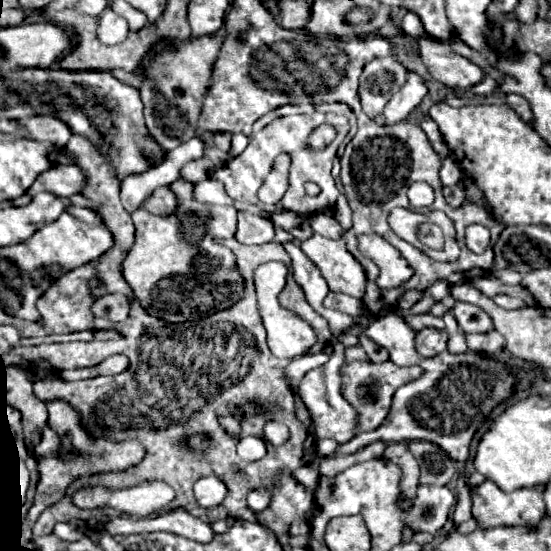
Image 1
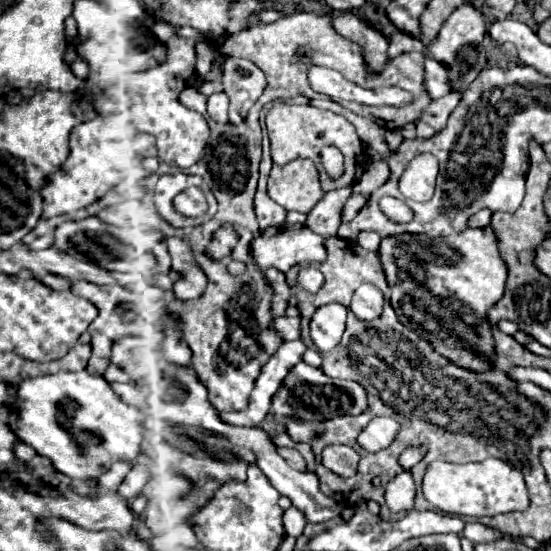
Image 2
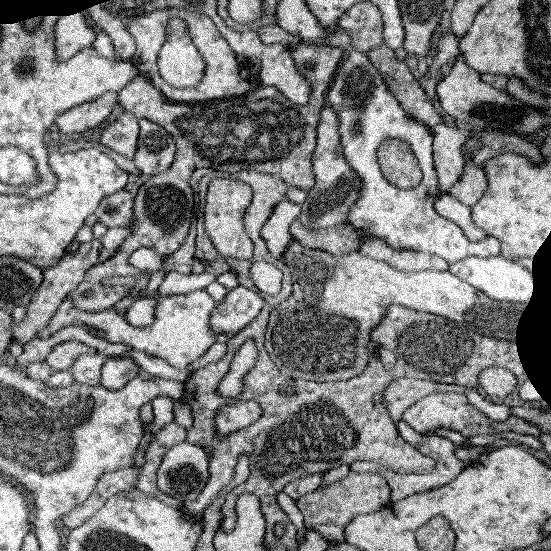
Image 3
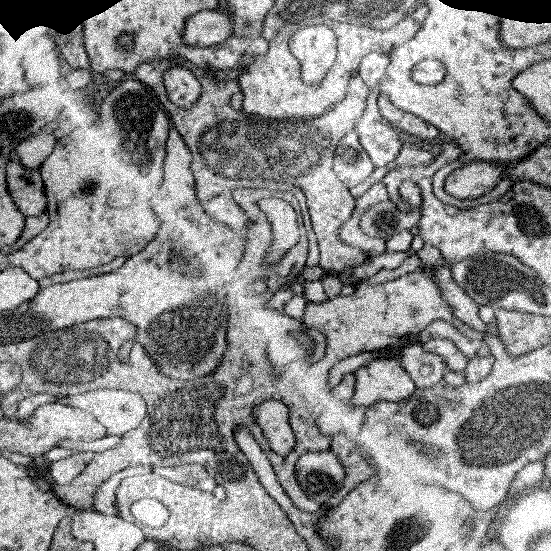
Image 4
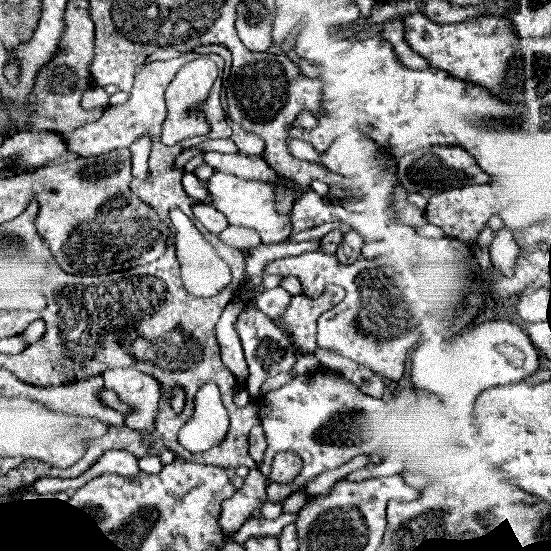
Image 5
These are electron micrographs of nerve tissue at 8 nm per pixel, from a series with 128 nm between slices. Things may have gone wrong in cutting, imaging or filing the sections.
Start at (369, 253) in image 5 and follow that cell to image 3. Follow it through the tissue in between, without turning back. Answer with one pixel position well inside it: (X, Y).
(62, 378)

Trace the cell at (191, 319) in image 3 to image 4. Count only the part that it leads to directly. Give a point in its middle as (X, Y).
(386, 317)

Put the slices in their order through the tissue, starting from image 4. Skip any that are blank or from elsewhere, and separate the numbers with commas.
4, 3, 5, 1, 2

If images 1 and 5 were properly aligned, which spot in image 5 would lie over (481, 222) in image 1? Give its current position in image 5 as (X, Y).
(375, 157)

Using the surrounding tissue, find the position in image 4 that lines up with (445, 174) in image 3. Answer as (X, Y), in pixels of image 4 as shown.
(40, 186)

